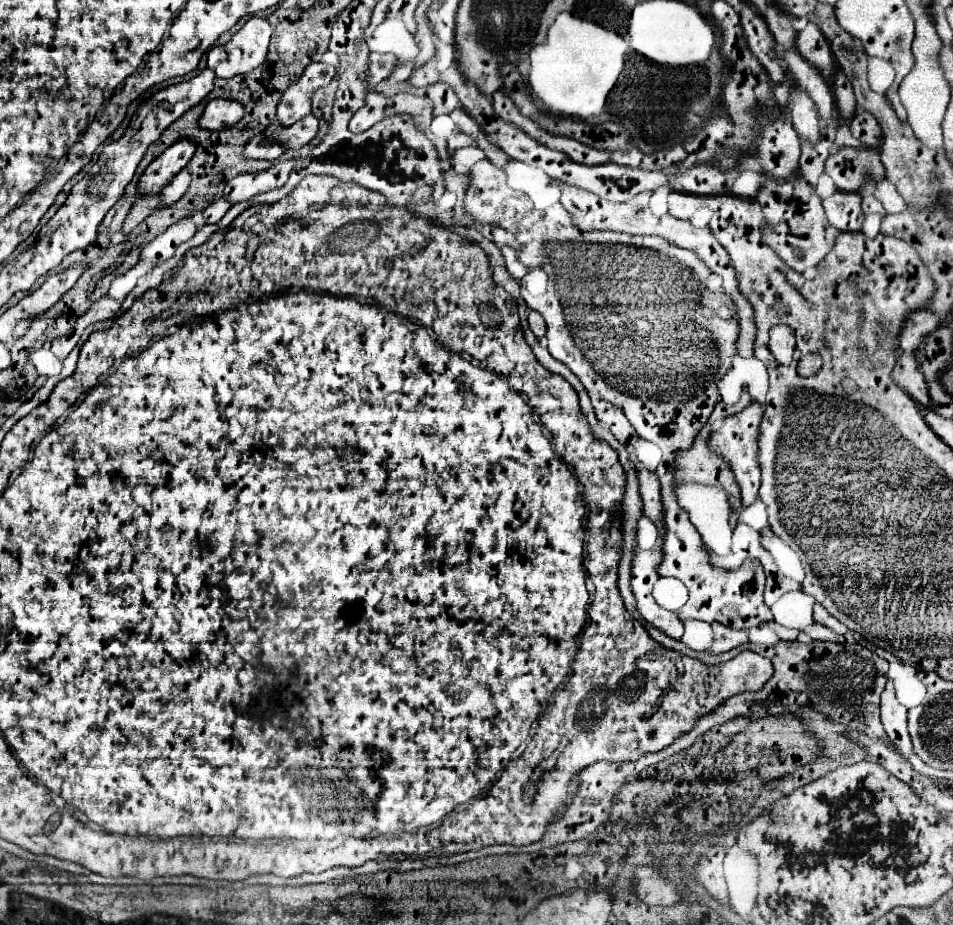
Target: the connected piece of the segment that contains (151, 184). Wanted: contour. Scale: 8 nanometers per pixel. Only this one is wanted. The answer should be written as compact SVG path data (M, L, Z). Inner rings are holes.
M191 140L175 142L147 166L147 170L139 178L137 190L143 194L159 194L187 166L193 152L195 144Z

